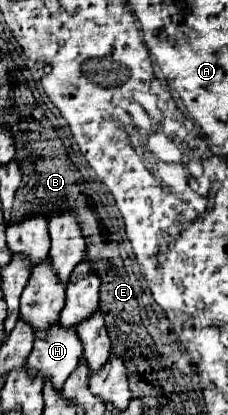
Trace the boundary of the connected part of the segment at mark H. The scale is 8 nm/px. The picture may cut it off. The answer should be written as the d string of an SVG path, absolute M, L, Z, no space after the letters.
M54 322L54 326L48 330L38 330L34 336L34 348L28 358L30 372L50 378L54 388L60 390L82 356L78 332L74 326L66 330Z

